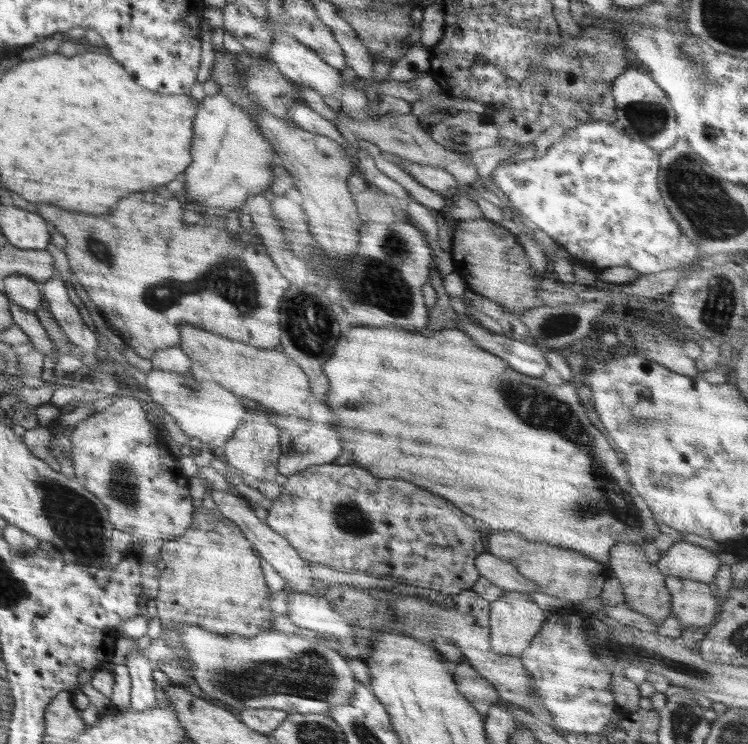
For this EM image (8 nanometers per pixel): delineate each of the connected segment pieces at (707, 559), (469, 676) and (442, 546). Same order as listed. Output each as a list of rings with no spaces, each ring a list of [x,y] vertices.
[[[684,540],[675,541],[661,554],[656,565],[666,577],[680,577],[701,583],[713,582],[721,567],[718,554]]]
[[[464,657],[456,665],[456,672],[454,672],[453,677],[458,692],[464,695],[464,698],[485,720],[490,707],[500,700],[499,692],[494,688],[494,685],[474,670],[474,667]]]
[[[313,465],[288,477],[264,522],[286,538],[302,560],[339,571],[394,576],[404,580],[405,584],[436,591],[442,589],[449,596],[472,589],[481,576],[475,567],[476,557],[485,552],[482,536],[477,530],[478,520],[445,498],[399,479],[374,477],[357,465]]]

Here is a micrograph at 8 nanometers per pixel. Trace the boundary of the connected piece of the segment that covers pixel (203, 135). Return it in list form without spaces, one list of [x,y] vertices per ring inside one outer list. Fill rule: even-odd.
[[[221,92],[204,97],[196,107],[192,164],[186,168],[186,198],[212,208],[216,218],[224,218],[226,212],[242,208],[248,196],[263,194],[270,187],[277,162],[275,152],[250,117],[251,110],[234,104]]]

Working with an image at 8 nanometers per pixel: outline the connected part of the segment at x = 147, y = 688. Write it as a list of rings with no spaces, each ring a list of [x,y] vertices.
[[[135,639],[135,648],[128,654],[125,664],[131,676],[130,709],[154,710],[159,707],[155,697],[154,667],[147,658],[144,658],[141,650]]]

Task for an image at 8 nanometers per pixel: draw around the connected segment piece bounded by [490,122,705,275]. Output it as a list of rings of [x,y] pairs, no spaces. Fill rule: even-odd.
[[[584,122],[576,130],[568,130],[544,156],[511,165],[499,164],[490,178],[494,179],[493,189],[498,194],[506,195],[520,213],[550,234],[572,258],[596,268],[626,266],[647,275],[705,259],[697,243],[682,234],[669,213],[658,186],[659,170],[659,153],[645,142],[630,138],[617,124]]]

